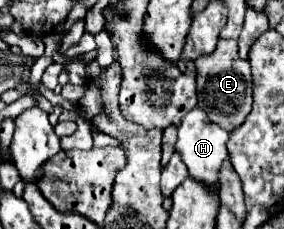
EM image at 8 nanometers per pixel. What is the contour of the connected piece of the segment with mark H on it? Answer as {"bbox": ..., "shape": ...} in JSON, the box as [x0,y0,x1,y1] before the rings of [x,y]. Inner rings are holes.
{"bbox":[176,108,230,190],"shape":[[[194,108],[184,116],[184,120],[178,128],[176,150],[182,156],[182,162],[186,164],[190,178],[194,178],[206,186],[212,186],[216,190],[220,188],[220,168],[222,168],[222,162],[228,158],[228,150],[226,150],[228,136],[230,134],[226,130],[222,130],[220,126],[212,124],[210,118],[206,116],[206,112],[202,112],[200,108]]]}

